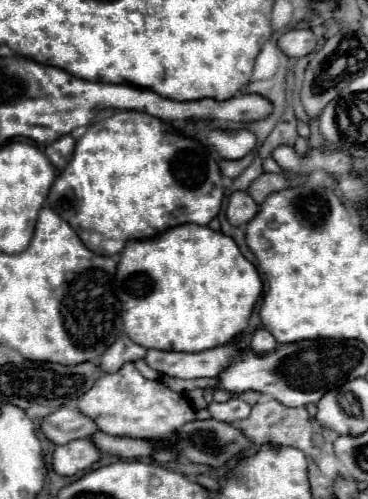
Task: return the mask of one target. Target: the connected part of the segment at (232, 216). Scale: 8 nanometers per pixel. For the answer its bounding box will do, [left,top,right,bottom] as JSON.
[226,191,258,225]

